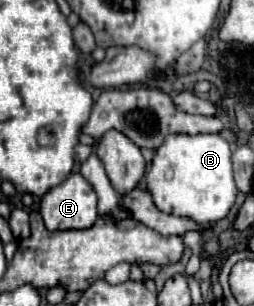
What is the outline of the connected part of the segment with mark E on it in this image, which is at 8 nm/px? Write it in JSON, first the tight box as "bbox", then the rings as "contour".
{"bbox":[39,172,97,230],"contour":[[[73,172],[63,184],[49,190],[41,198],[39,212],[41,212],[41,216],[45,220],[45,226],[49,230],[83,230],[83,228],[91,228],[97,220],[97,194],[91,188],[91,184],[79,172]]]}

